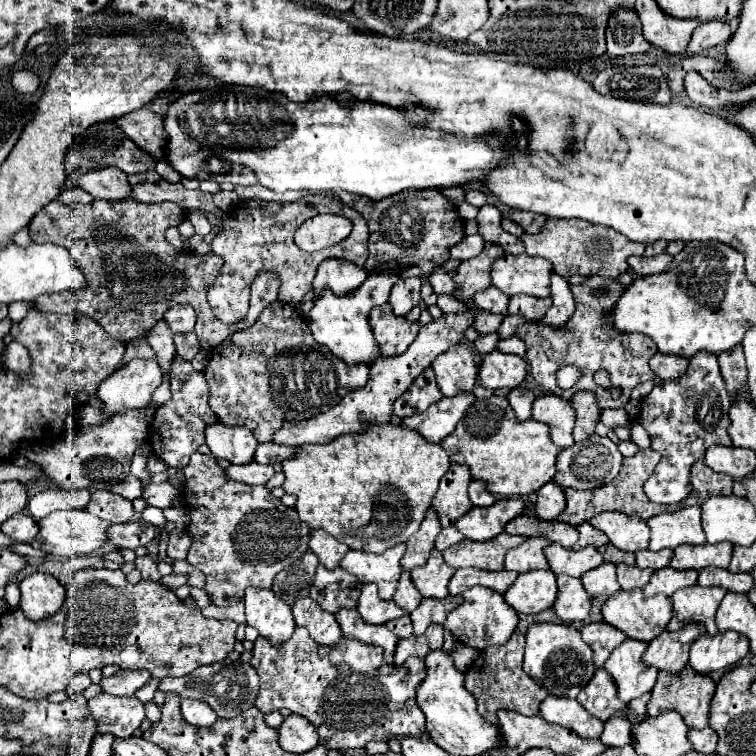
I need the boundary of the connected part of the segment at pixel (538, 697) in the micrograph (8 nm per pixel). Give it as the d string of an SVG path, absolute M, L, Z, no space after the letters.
M514 632L508 644L480 650L478 658L466 672L466 690L478 700L478 712L486 722L494 724L498 730L500 730L496 720L498 710L514 710L524 712L524 716L536 716L540 702L548 696L548 692L542 686L538 686L532 678L526 676L526 672L522 670L522 660L524 660L524 634Z

